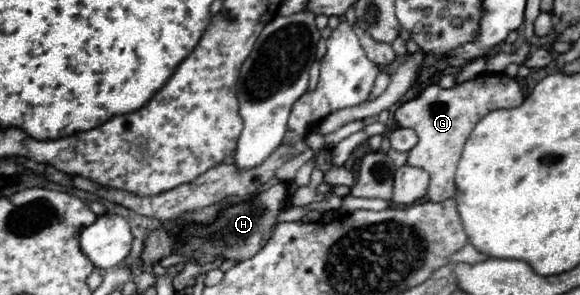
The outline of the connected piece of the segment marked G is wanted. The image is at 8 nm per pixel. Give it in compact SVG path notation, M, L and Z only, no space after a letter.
M482 74L476 80L470 80L466 84L448 90L432 82L424 86L416 98L396 108L394 112L396 124L402 128L412 128L418 134L418 144L408 152L408 164L424 168L430 174L430 186L428 186L430 202L442 202L456 196L456 184L454 184L456 166L464 142L470 136L472 128L480 122L480 118L498 108L516 108L522 102L524 94L514 78L506 74Z

